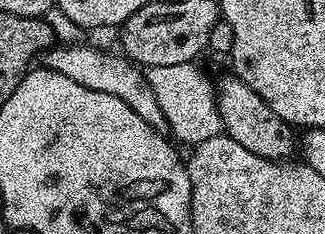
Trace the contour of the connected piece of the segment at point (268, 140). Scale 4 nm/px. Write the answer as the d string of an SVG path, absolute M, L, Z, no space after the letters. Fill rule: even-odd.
M227 74L222 84L220 80L217 85L216 95L223 133L231 136L236 142L240 142L244 150L252 150L252 154L260 154L260 158L269 160L285 161L293 157L290 156L293 152L295 155L295 129L284 123L276 114L276 110L272 110L272 106L268 106L268 102L264 102L264 98L260 98L260 94L256 94L256 90L252 90L252 86L245 84L239 76Z

